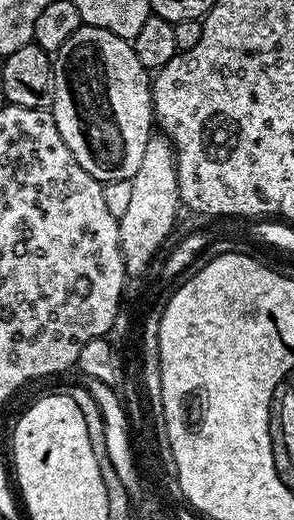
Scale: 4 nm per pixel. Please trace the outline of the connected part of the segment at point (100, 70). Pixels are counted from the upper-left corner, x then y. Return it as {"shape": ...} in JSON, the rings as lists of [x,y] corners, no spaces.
{"shape":[[[84,26],[55,54],[53,60],[54,102],[51,113],[65,146],[77,158],[77,162],[92,178],[100,182],[108,180],[129,180],[137,174],[145,146],[153,134],[153,109],[151,106],[152,77],[145,66],[138,61],[130,41],[121,39],[109,30]]]}

